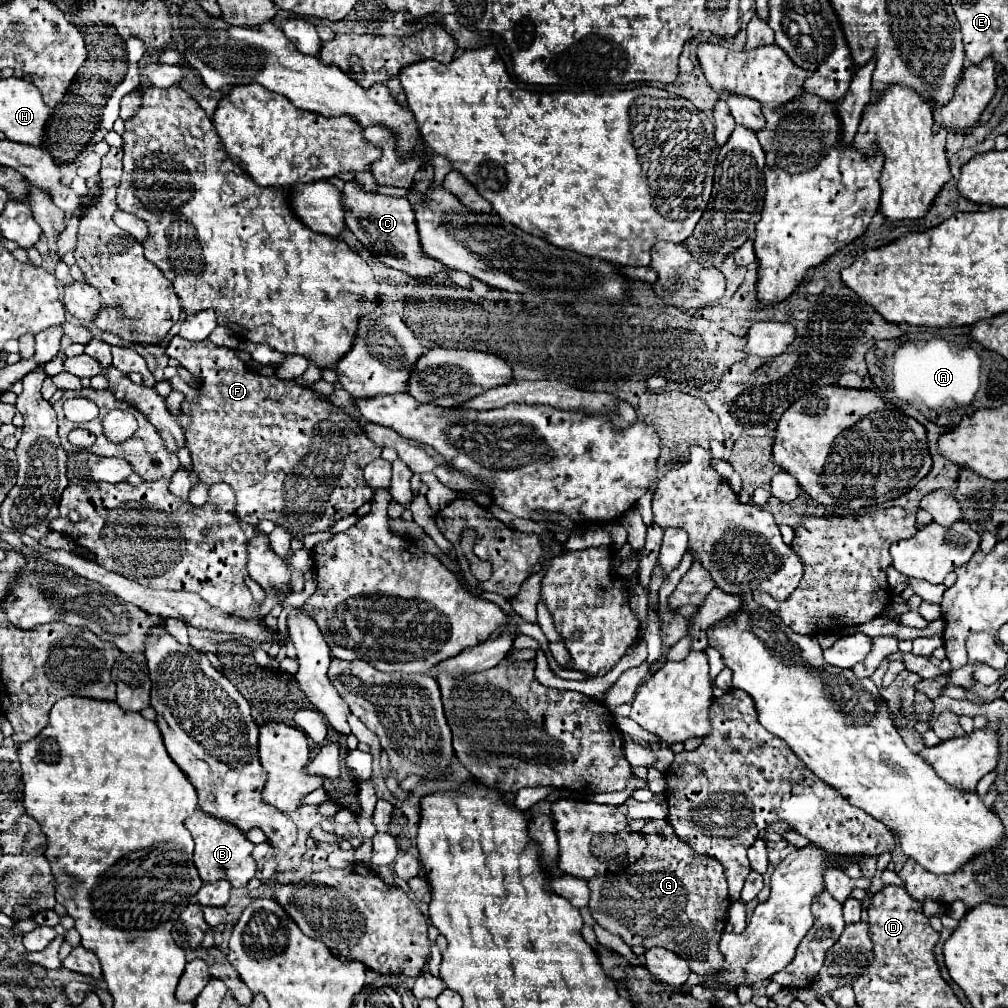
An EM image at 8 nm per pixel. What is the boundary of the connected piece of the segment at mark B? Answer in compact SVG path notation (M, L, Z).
M195 810L193 816L185 820L185 828L193 836L195 868L199 870L199 876L205 884L207 882L217 882L217 880L227 880L233 888L247 886L247 882L257 872L257 864L251 858L253 844L247 842L243 832L239 832L237 828L231 828L231 824L223 824L221 820L215 820L213 816L207 816L201 810Z

